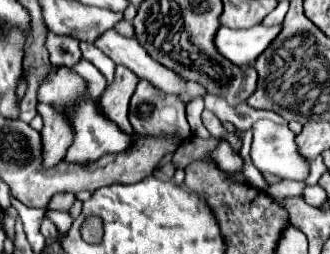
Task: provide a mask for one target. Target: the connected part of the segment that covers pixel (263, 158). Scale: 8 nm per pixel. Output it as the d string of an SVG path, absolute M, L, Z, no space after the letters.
M271 120L253 124L251 158L257 170L273 172L283 180L303 182L309 176L309 160L301 156L295 144L295 134L289 126Z

